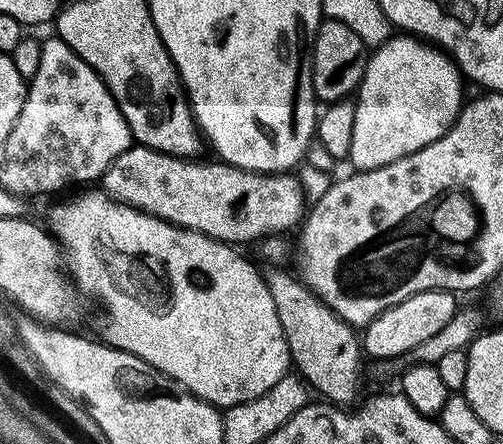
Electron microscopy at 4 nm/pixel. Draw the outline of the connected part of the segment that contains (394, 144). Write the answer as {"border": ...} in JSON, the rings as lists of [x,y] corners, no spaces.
{"border":[[[393,36],[375,47],[354,98],[354,140],[348,153],[353,167],[382,168],[441,138],[461,112],[464,86],[456,63],[443,50],[415,36]]]}

